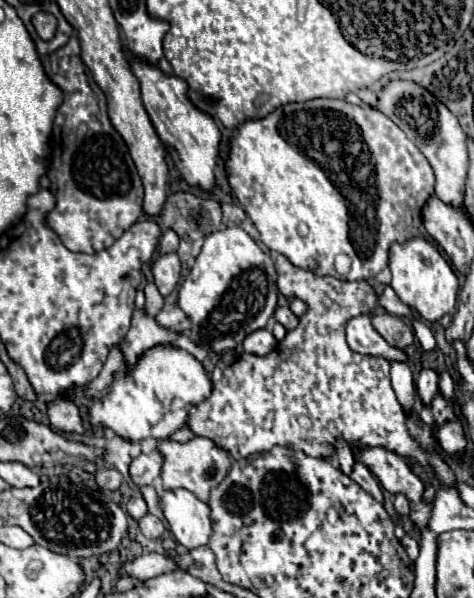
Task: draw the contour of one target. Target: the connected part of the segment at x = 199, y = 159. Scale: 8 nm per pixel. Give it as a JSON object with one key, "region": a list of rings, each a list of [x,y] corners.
{"region":[[[127,52],[129,60],[131,60],[131,70],[133,74],[139,78],[141,82],[141,96],[143,96],[143,106],[151,118],[151,124],[155,126],[155,130],[159,130],[159,138],[167,150],[167,154],[171,156],[175,168],[179,168],[179,174],[183,176],[183,180],[191,186],[191,188],[199,188],[203,192],[213,192],[215,190],[215,168],[217,168],[217,160],[219,160],[219,146],[221,146],[221,130],[217,128],[217,124],[213,122],[213,118],[209,118],[207,114],[199,112],[189,100],[187,100],[187,84],[185,80],[177,78],[177,76],[165,76],[161,74],[159,68],[149,66],[141,60],[133,60],[131,54]]]}

